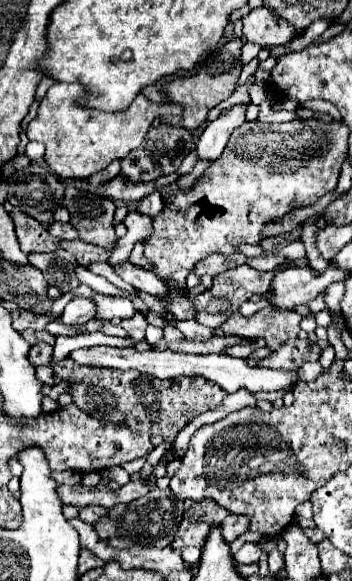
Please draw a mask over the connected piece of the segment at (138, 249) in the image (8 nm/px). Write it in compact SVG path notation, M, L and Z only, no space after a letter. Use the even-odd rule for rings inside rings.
M141 242L133 248L133 252L131 252L131 256L129 256L129 262L135 264L135 266L141 266L143 270L151 268L151 266L149 266L149 260L143 258L143 244L141 244Z

